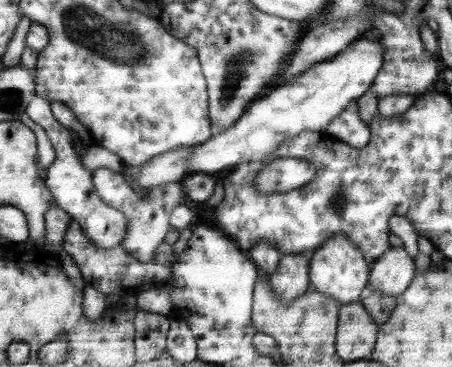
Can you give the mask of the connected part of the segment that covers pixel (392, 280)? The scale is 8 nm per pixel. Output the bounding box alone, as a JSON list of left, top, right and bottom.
[368,246,417,296]

